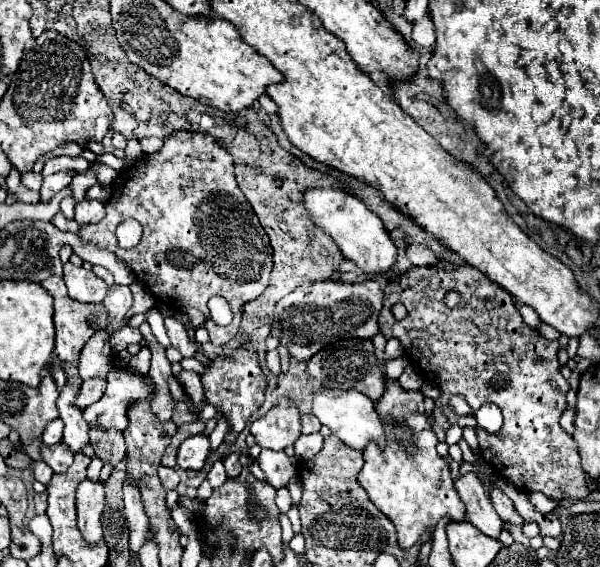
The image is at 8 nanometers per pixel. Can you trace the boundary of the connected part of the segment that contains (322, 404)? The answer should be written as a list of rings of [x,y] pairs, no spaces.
[[[324,388],[316,390],[312,394],[312,414],[332,430],[334,436],[338,436],[344,444],[364,450],[368,442],[376,442],[384,446],[384,426],[380,416],[374,412],[374,402],[360,394],[358,390],[338,390],[338,388]]]

